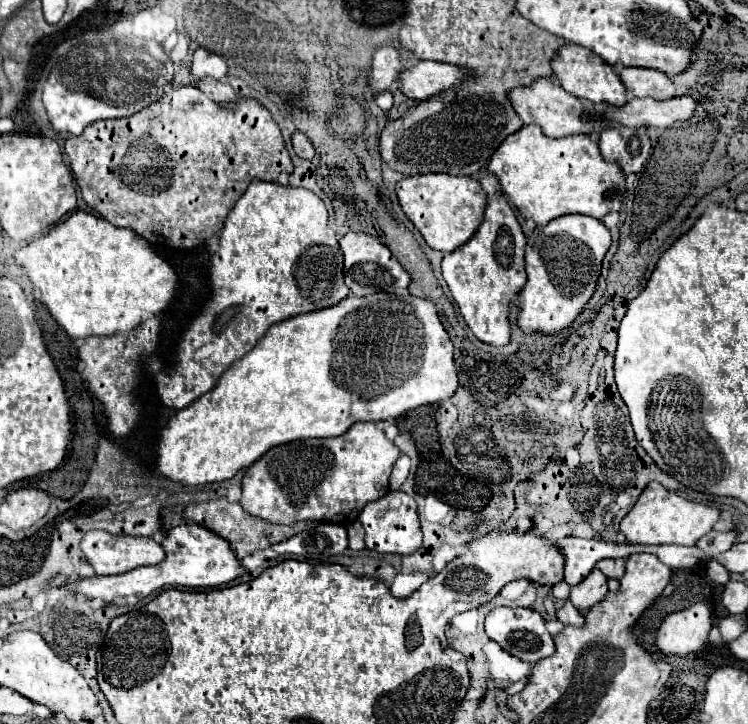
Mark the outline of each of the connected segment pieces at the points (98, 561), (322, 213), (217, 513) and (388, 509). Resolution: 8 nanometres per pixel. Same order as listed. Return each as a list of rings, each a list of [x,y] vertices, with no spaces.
[[[91,530],[85,534],[81,542],[81,550],[87,556],[89,564],[95,568],[95,574],[123,574],[129,572],[137,566],[147,566],[147,564],[157,564],[165,558],[165,550],[161,544],[157,544],[153,538],[135,538],[135,536],[115,536],[107,534],[103,530]]]
[[[253,180],[229,212],[221,232],[219,250],[213,254],[209,264],[209,280],[209,300],[181,334],[173,362],[153,378],[157,398],[167,408],[181,410],[209,392],[219,376],[259,342],[269,326],[305,312],[329,308],[349,296],[349,286],[343,280],[343,254],[335,232],[327,226],[327,210],[321,198],[305,188],[289,188],[261,180]]]
[[[217,498],[217,500],[201,502],[201,504],[195,504],[195,506],[187,506],[185,516],[191,518],[193,522],[197,522],[197,524],[209,528],[209,530],[213,530],[215,534],[223,536],[225,540],[229,540],[229,542],[235,546],[235,552],[237,552],[237,558],[239,558],[239,560],[241,560],[245,554],[253,554],[255,550],[269,548],[269,546],[273,546],[273,544],[277,544],[277,542],[287,540],[289,536],[293,536],[293,534],[297,534],[297,532],[315,528],[320,523],[309,520],[309,522],[297,522],[297,524],[291,524],[291,526],[279,526],[279,524],[271,524],[271,522],[267,522],[267,520],[255,520],[255,518],[247,516],[237,502],[229,502],[227,498]]]
[[[387,492],[383,498],[373,500],[363,508],[359,514],[359,522],[365,528],[365,546],[369,550],[375,550],[379,554],[413,554],[421,548],[423,534],[419,528],[419,516],[417,516],[417,504],[415,500],[405,492]]]

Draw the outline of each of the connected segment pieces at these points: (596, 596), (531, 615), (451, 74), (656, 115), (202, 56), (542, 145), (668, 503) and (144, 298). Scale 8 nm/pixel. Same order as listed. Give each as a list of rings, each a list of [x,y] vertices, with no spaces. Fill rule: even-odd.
[[[593,570],[581,584],[571,588],[571,602],[577,610],[589,610],[601,602],[607,594],[607,576],[601,570]]]
[[[495,608],[485,618],[485,632],[491,640],[495,640],[505,652],[523,660],[523,662],[537,662],[547,658],[555,652],[555,642],[545,628],[545,620],[531,608]]]
[[[419,62],[411,68],[403,68],[399,72],[399,88],[407,98],[427,100],[433,94],[439,94],[453,84],[465,80],[461,78],[463,68],[441,62]]]
[[[691,96],[671,98],[657,102],[653,98],[635,98],[623,108],[607,106],[605,118],[611,124],[621,124],[629,128],[639,126],[659,126],[659,128],[671,128],[677,120],[689,120],[695,112],[697,100]]]
[[[199,48],[195,54],[193,54],[193,62],[191,62],[191,78],[193,82],[199,82],[201,78],[223,78],[227,74],[227,64],[225,59],[221,56],[209,52],[204,48]]]
[[[523,126],[513,136],[509,136],[501,148],[491,156],[487,170],[497,176],[501,192],[509,196],[511,204],[519,210],[525,220],[533,220],[537,226],[545,226],[563,214],[587,214],[593,218],[603,218],[609,212],[619,212],[625,198],[625,176],[617,164],[607,164],[601,158],[597,142],[589,136],[565,136],[547,138],[537,126]]]
[[[651,482],[637,504],[621,520],[619,530],[625,534],[629,544],[681,544],[695,546],[695,542],[705,536],[713,524],[719,520],[719,510],[713,506],[697,504],[687,498],[681,498],[677,492],[665,490],[659,482]]]
[[[75,212],[65,222],[57,224],[58,222],[59,220],[47,230],[23,240],[23,248],[19,248],[13,258],[25,270],[31,284],[41,292],[41,300],[49,308],[51,316],[59,322],[59,326],[67,330],[71,338],[111,336],[115,332],[129,332],[147,318],[161,320],[163,310],[175,298],[177,274],[171,264],[151,248],[147,240],[131,230],[117,228],[89,212]]]

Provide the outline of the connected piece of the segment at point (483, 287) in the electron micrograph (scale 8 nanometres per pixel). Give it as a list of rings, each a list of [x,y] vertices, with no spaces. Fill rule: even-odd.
[[[497,192],[495,196],[489,196],[485,220],[477,234],[465,242],[465,246],[445,254],[443,258],[443,278],[451,290],[451,296],[471,332],[485,344],[505,346],[511,340],[509,306],[513,296],[519,294],[527,282],[523,248],[525,236],[521,226],[507,200]]]

